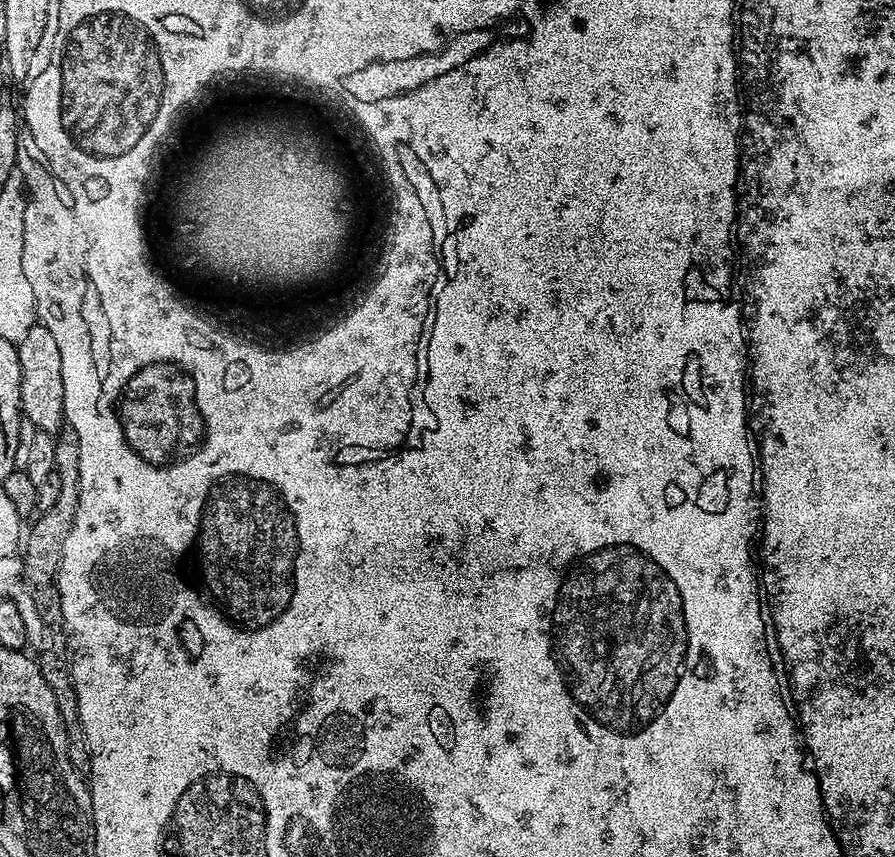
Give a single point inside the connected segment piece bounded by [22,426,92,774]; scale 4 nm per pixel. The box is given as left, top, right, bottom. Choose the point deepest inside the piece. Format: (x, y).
(42, 548)

